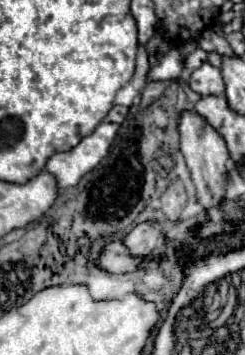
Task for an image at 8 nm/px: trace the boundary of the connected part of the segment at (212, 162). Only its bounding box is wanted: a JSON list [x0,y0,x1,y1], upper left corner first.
[179,111,229,209]

